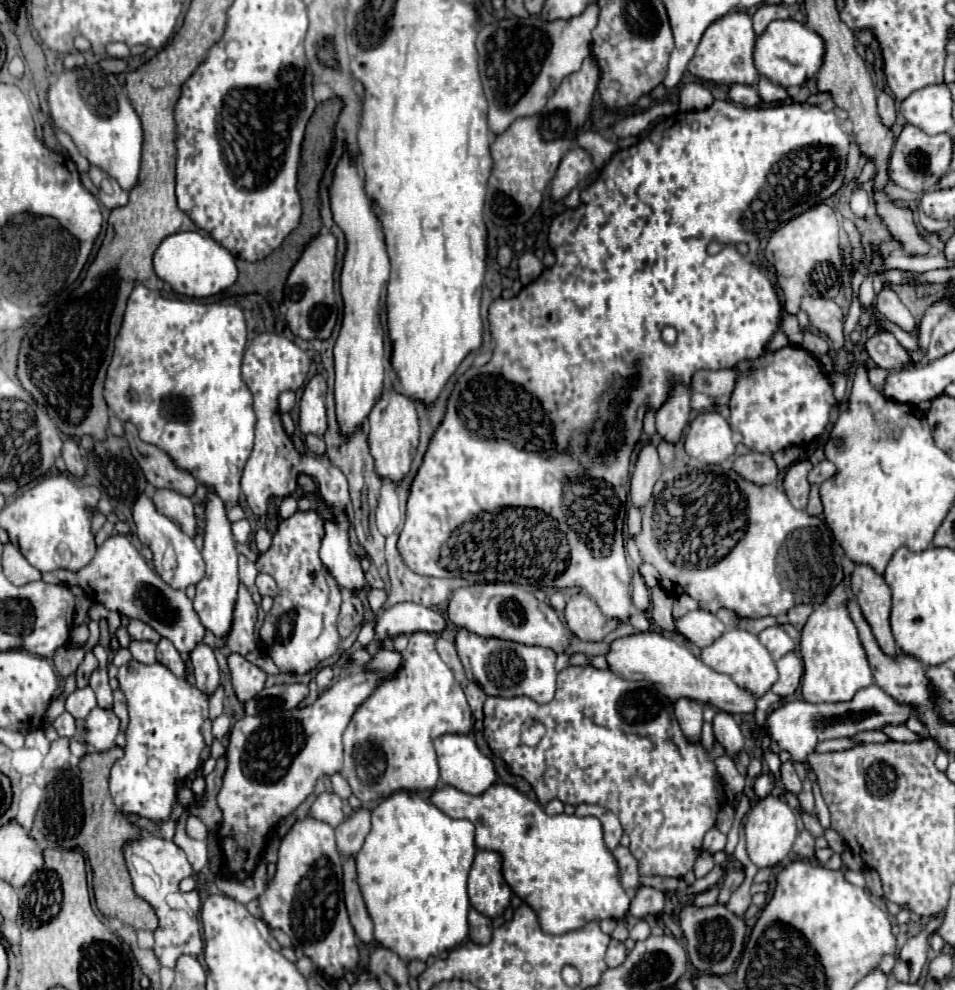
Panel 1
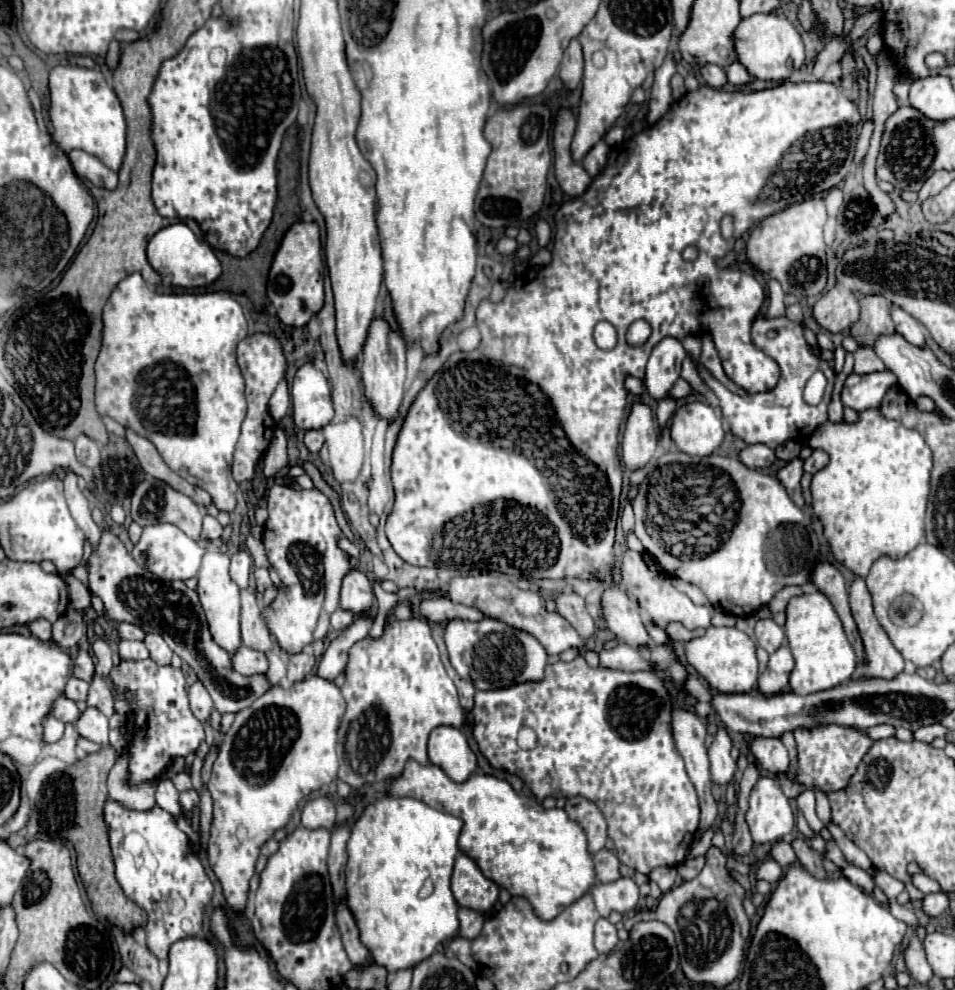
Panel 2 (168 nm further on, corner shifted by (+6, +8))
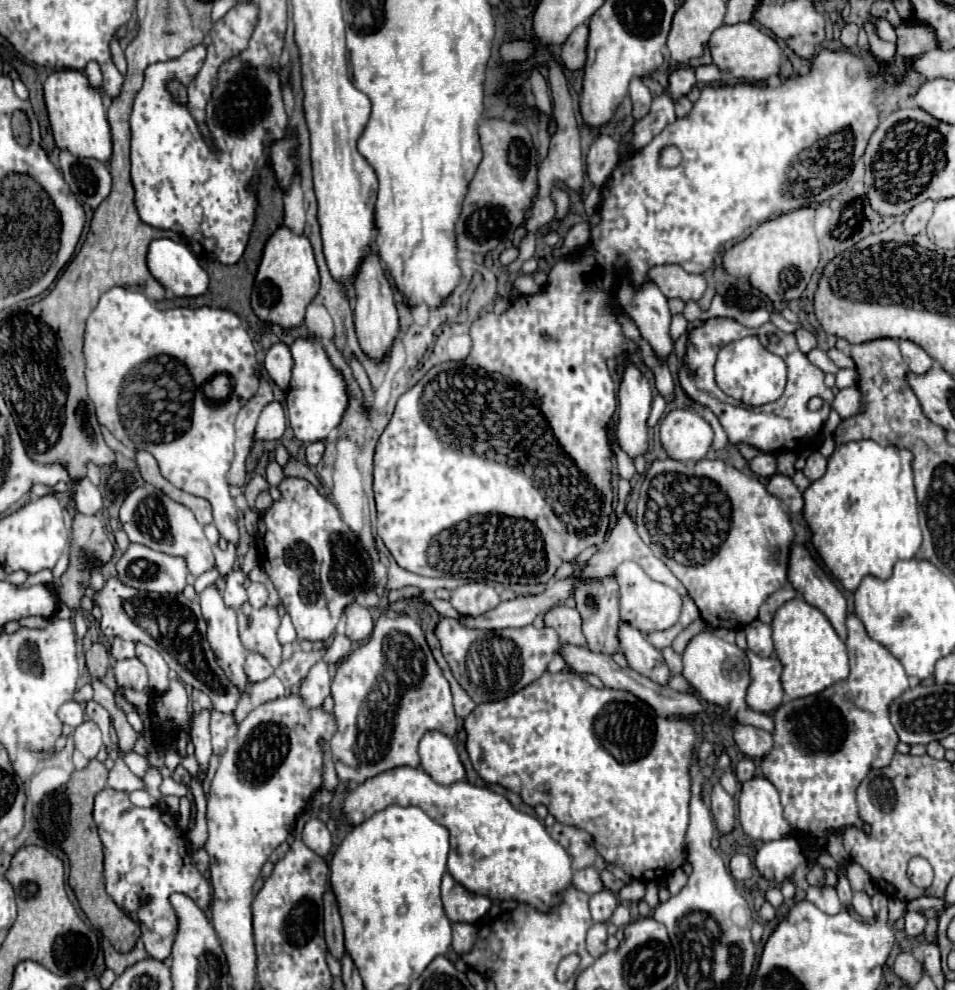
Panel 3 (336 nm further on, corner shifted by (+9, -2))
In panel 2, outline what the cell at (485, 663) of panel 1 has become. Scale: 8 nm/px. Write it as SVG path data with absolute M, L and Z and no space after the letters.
M486 618L482 622L466 622L466 620L450 620L446 626L446 648L458 650L468 664L470 678L476 690L498 690L510 688L514 684L542 680L544 668L548 662L548 654L544 646L528 632L516 630L506 622Z

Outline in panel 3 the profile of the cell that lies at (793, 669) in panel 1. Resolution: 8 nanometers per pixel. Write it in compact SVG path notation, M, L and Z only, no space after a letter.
M747 652L747 656L751 662L751 686L747 690L747 704L755 712L771 714L775 708L779 708L783 700L783 664L777 656L761 658L753 652Z

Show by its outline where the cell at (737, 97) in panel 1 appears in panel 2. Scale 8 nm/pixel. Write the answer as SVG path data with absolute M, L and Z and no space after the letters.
M704 64L700 66L700 76L706 80L708 86L714 86L714 88L720 88L726 84L726 74L720 66L714 66L714 64Z

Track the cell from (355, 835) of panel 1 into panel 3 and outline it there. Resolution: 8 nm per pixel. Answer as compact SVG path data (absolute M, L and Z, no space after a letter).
M327 890L325 896L325 940L329 946L329 952L333 954L333 958L341 960L345 946L343 946L343 924L341 924L341 916L339 916L339 906L337 906L337 898L333 894L333 890Z

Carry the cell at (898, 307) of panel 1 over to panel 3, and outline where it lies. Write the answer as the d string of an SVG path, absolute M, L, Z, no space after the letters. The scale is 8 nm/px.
M897 340L897 342L899 342L899 348L903 352L903 358L907 360L911 372L923 374L923 372L927 372L933 366L931 356L919 344L915 344L911 340Z

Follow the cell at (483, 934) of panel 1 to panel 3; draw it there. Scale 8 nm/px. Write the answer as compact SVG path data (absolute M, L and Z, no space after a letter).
M455 922L453 924L453 948L457 954L465 954L473 948L473 942L477 938L477 928L473 924Z

